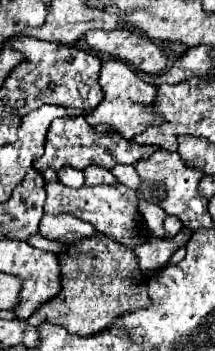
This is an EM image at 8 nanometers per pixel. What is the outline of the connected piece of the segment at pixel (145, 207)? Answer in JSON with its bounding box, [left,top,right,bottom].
[140,198,166,238]

